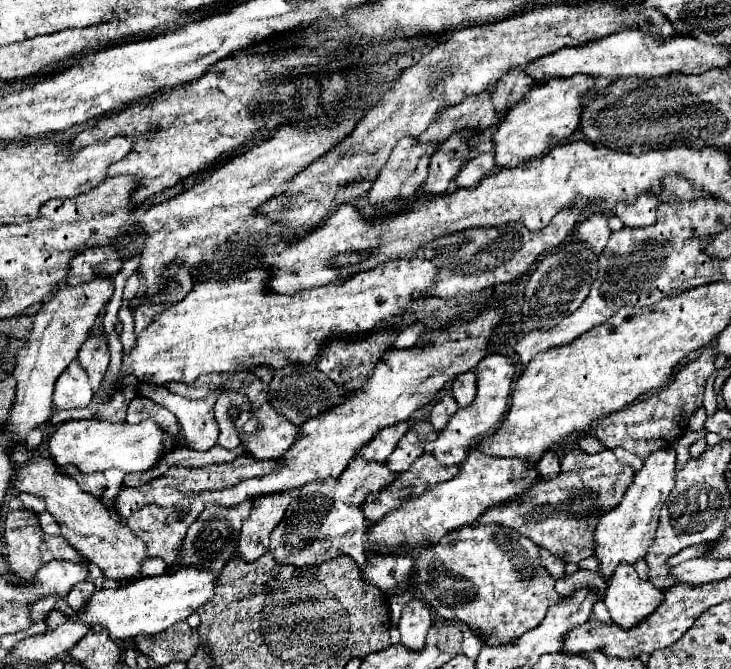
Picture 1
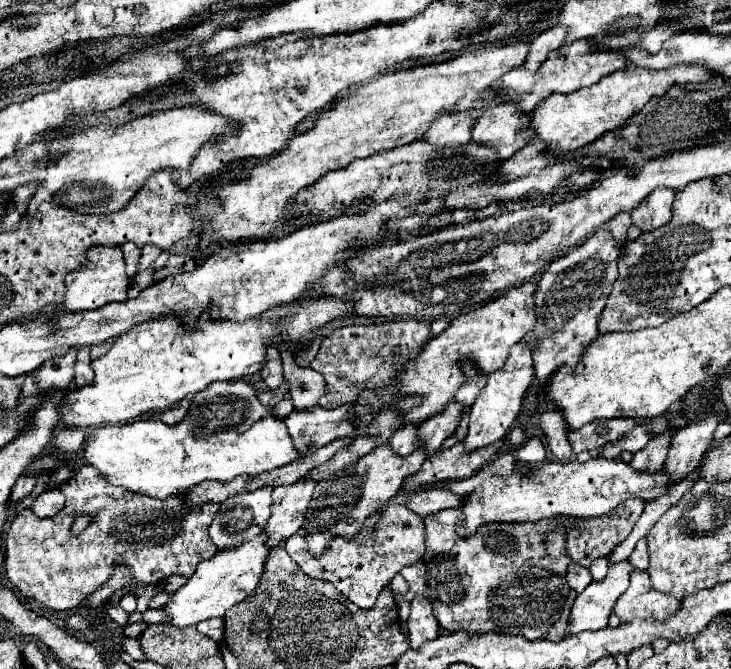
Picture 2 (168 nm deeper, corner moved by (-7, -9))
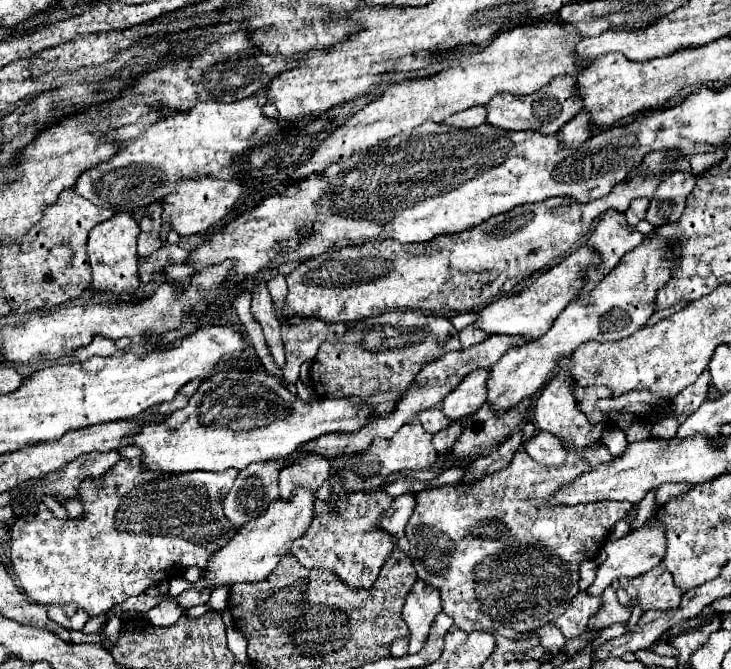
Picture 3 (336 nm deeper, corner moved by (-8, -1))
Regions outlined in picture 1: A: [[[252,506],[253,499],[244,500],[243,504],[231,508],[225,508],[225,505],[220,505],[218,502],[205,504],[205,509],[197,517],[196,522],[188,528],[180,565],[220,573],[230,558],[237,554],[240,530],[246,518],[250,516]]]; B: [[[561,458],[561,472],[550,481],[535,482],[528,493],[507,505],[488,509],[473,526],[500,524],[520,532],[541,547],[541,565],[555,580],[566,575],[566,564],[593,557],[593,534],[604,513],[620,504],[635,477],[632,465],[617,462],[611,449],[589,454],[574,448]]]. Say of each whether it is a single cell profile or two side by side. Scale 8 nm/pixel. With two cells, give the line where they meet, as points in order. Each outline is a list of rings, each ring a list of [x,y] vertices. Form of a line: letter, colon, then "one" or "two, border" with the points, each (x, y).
A: one
B: two, border (541, 548), (546, 548), (567, 563)

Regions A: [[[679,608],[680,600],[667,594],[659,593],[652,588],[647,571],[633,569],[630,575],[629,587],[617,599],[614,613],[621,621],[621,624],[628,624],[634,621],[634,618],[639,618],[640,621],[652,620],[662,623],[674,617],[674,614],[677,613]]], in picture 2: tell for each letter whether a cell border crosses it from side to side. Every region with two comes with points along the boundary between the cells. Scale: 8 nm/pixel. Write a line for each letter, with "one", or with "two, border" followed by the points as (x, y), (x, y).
A: one

